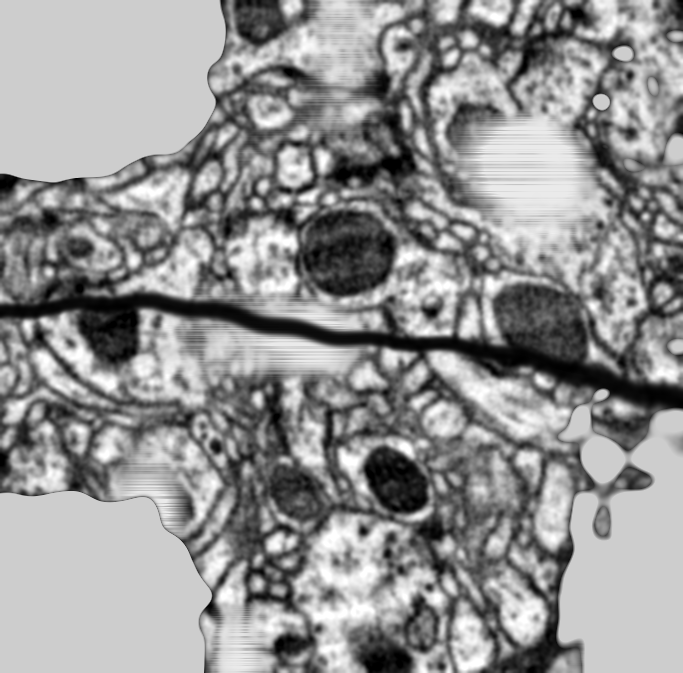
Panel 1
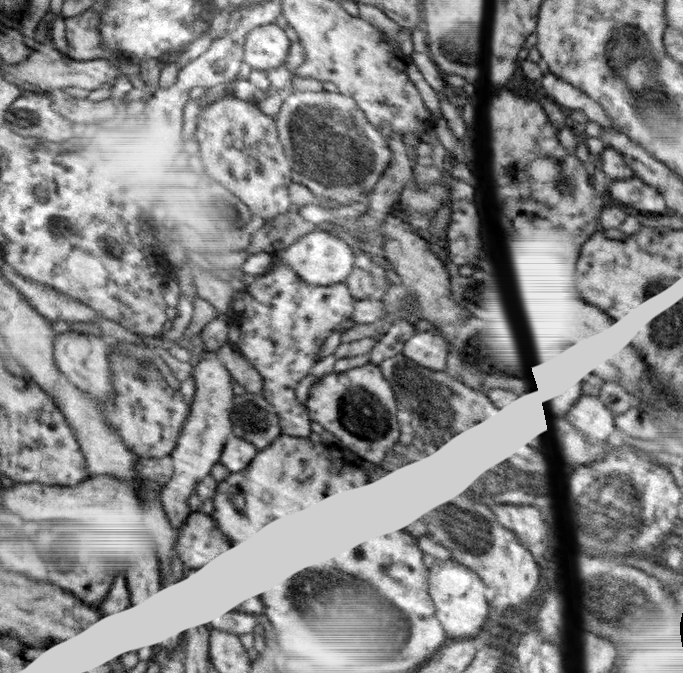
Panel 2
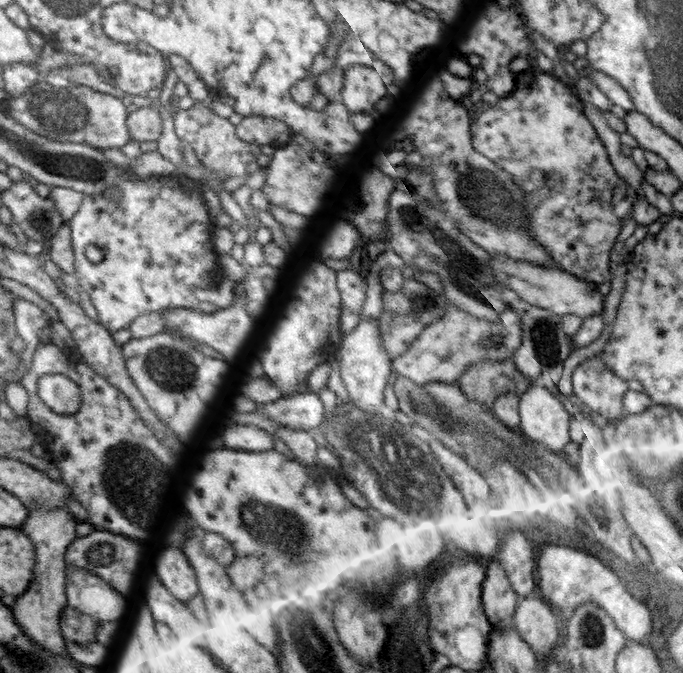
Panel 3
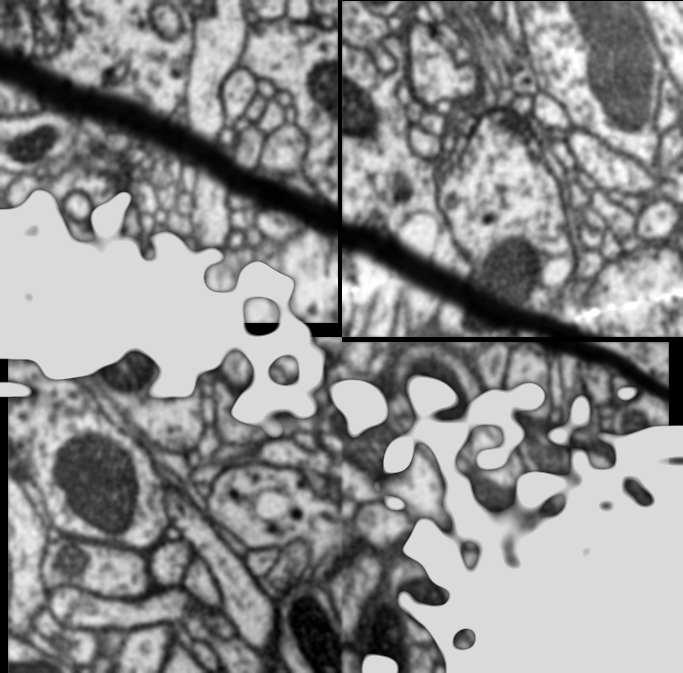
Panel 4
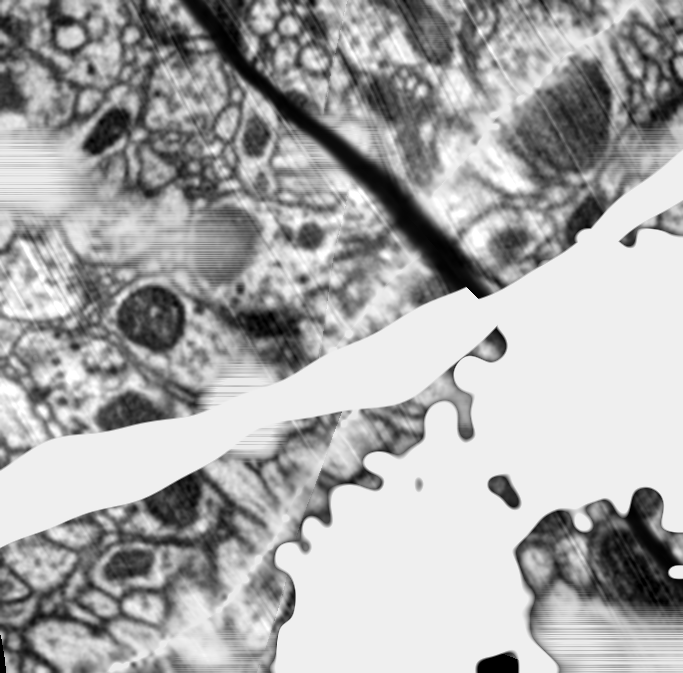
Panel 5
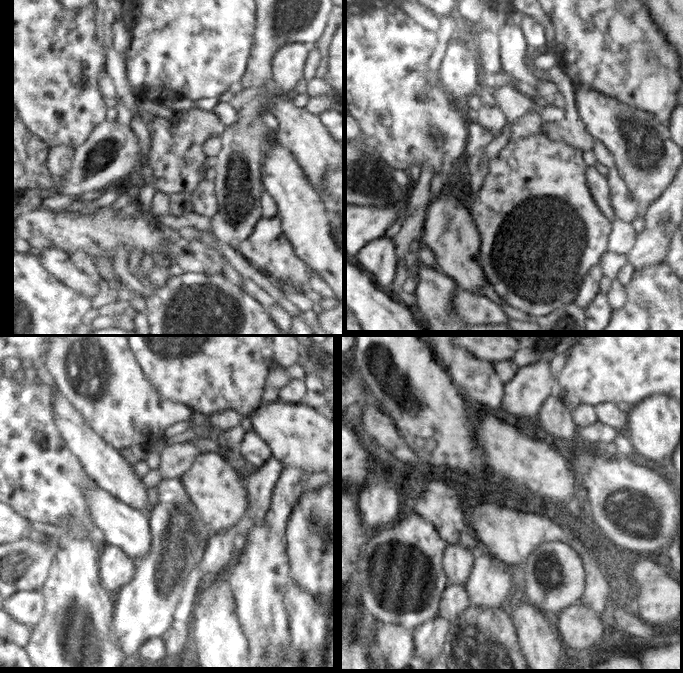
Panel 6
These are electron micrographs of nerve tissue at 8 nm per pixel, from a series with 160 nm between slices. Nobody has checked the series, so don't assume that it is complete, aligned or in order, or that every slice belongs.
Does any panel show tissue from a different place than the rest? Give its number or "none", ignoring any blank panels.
none

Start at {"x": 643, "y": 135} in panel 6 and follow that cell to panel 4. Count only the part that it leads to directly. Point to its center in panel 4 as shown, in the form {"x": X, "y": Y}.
{"x": 609, "y": 170}

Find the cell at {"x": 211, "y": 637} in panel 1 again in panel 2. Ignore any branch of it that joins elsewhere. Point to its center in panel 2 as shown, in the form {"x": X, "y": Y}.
{"x": 142, "y": 573}

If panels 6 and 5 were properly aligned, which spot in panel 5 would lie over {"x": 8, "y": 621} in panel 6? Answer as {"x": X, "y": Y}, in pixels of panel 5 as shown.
{"x": 118, "y": 621}

